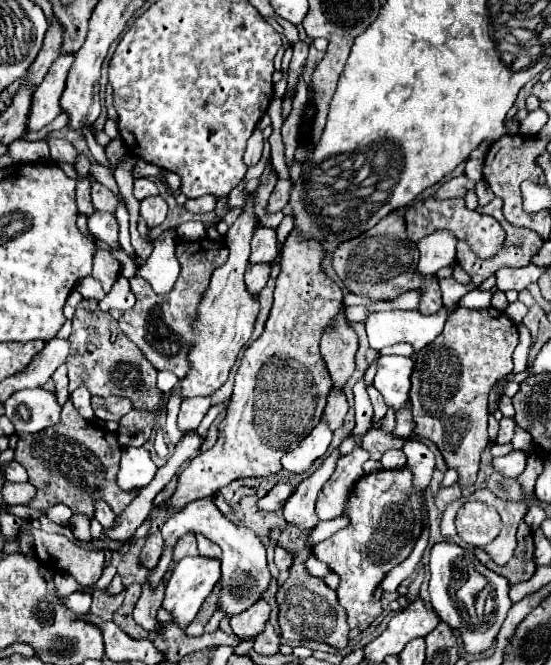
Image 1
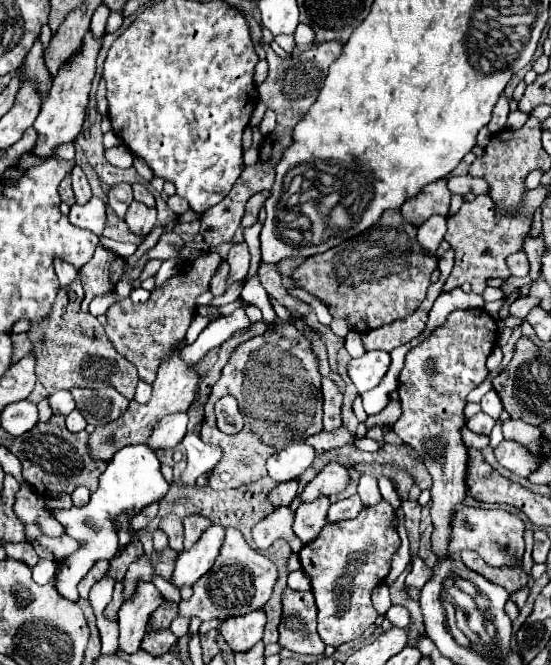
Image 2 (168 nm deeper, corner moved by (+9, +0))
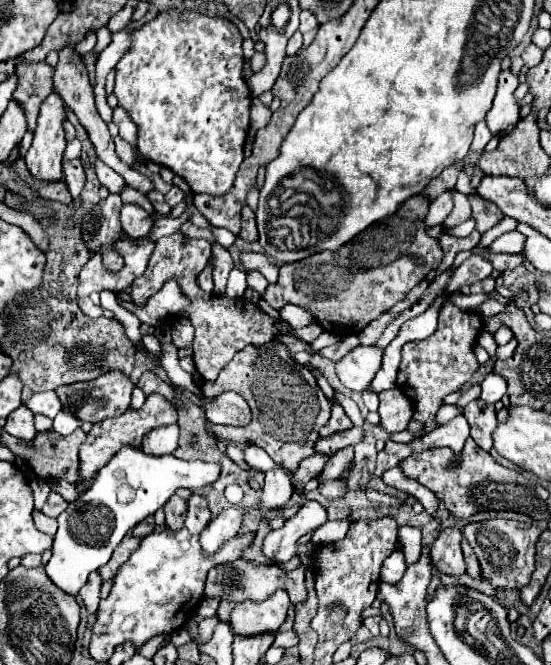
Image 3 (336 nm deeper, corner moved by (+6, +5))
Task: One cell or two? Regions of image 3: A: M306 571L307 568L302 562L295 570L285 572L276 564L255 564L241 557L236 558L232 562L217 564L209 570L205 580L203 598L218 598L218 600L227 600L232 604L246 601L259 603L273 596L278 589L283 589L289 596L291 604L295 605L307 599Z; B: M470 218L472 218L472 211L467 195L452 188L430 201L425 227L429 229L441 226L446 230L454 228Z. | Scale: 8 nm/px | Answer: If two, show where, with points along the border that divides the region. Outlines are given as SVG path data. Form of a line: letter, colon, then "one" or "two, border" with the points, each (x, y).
A: one
B: two, border (450, 190), (452, 210), (441, 224), (442, 226)

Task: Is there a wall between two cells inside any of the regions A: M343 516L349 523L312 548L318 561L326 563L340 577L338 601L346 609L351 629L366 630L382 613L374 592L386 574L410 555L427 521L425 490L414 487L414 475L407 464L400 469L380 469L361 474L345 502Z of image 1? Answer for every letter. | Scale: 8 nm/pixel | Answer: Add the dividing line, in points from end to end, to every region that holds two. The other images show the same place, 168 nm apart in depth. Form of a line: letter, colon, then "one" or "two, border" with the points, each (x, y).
A: one

